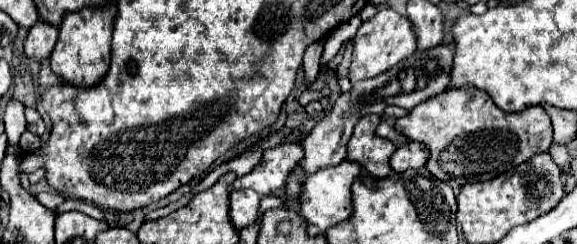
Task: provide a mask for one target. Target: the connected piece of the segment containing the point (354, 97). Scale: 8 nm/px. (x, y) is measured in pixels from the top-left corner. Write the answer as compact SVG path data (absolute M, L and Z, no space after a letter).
M448 43L448 45L438 45L438 47L434 47L434 49L430 49L430 51L424 51L424 53L416 51L410 59L398 63L398 67L392 67L390 71L386 71L386 73L382 73L382 75L378 75L378 77L372 77L372 79L366 79L366 81L358 81L358 83L354 83L354 87L352 87L348 93L342 93L342 95L336 99L336 103L326 111L326 115L314 125L314 129L312 129L312 131L304 137L304 141L302 141L304 157L302 157L302 161L296 165L296 167L300 167L300 169L304 171L302 185L304 185L304 181L306 181L312 173L316 173L316 171L320 171L320 169L326 169L326 167L336 167L336 165L340 165L340 163L346 159L346 145L348 145L348 139L350 139L350 135L352 135L352 131L354 131L354 125L360 121L362 115L370 115L370 113L382 115L388 105L404 107L404 109L410 111L410 109L416 107L418 103L422 103L422 101L426 101L426 99L430 99L430 97L434 97L434 95L446 91L446 89L448 89L450 67L452 67L452 55L454 55L454 47L450 47L450 43Z

